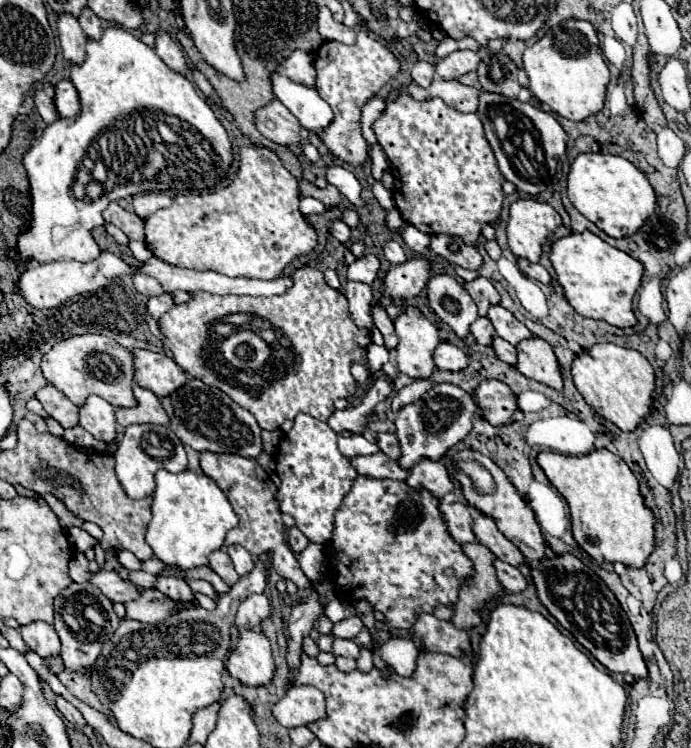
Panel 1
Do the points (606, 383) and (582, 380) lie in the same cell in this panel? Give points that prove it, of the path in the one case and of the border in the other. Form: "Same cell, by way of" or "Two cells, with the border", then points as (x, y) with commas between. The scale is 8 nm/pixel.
Same cell, by way of (594, 384)

